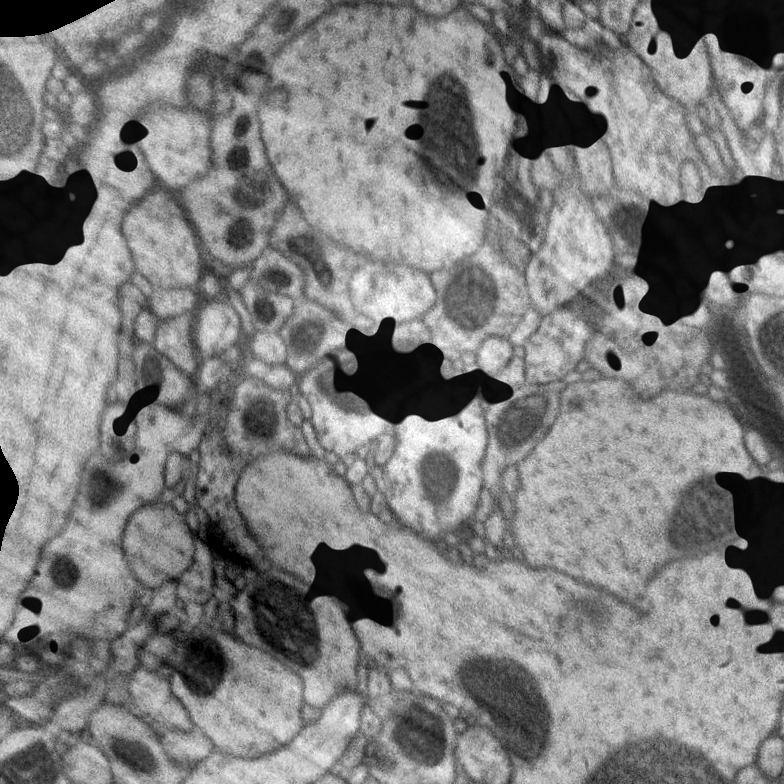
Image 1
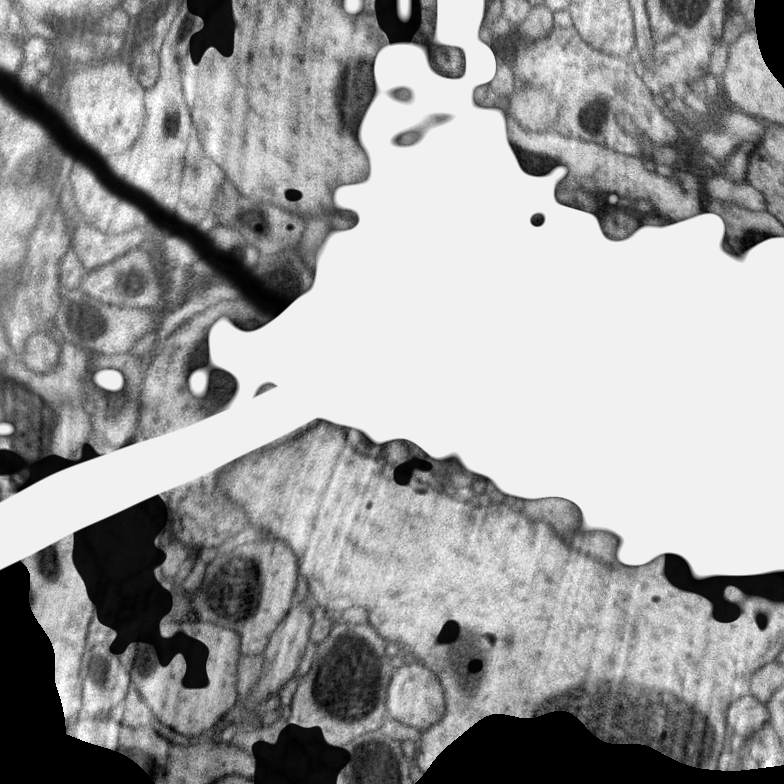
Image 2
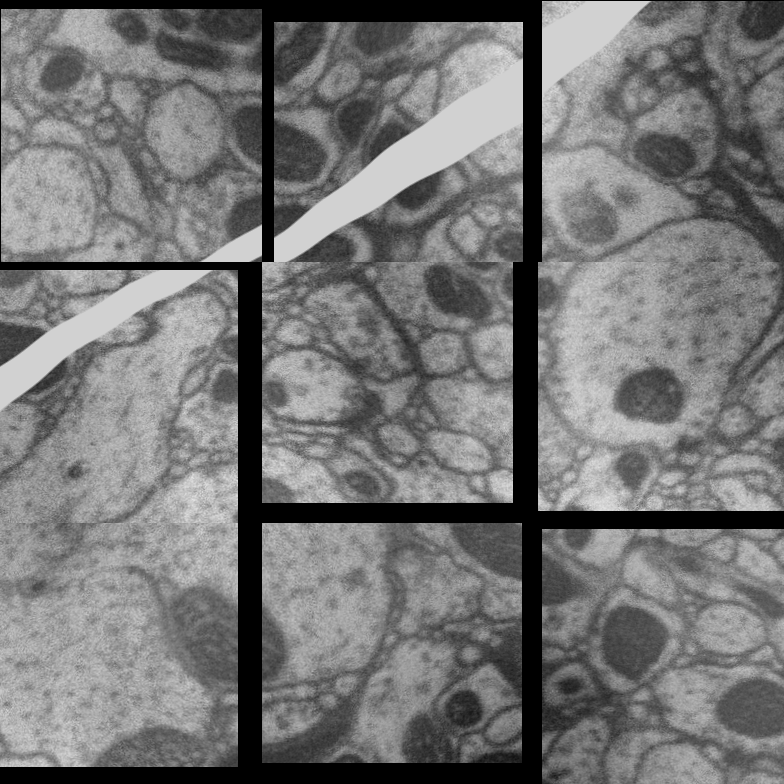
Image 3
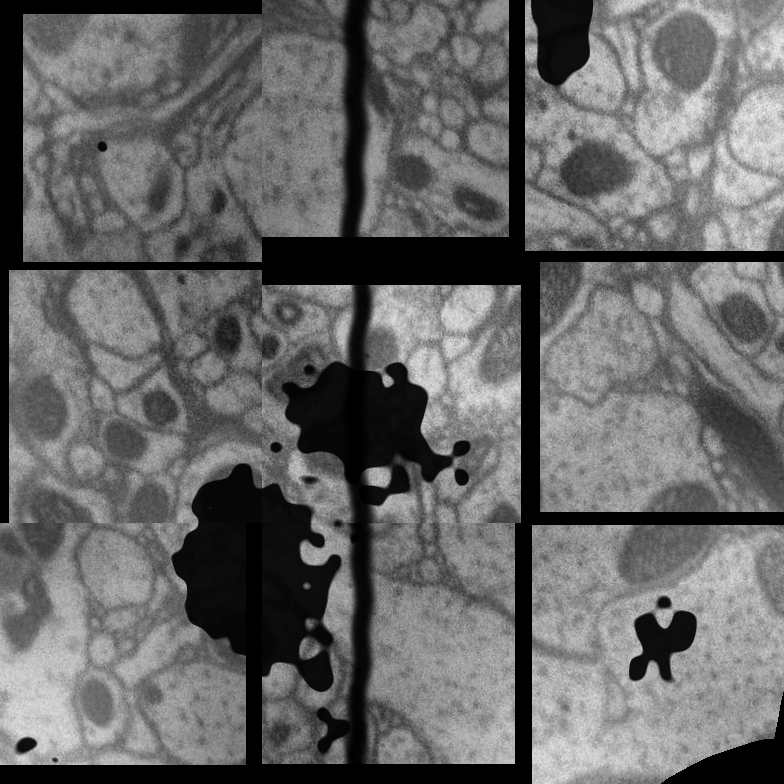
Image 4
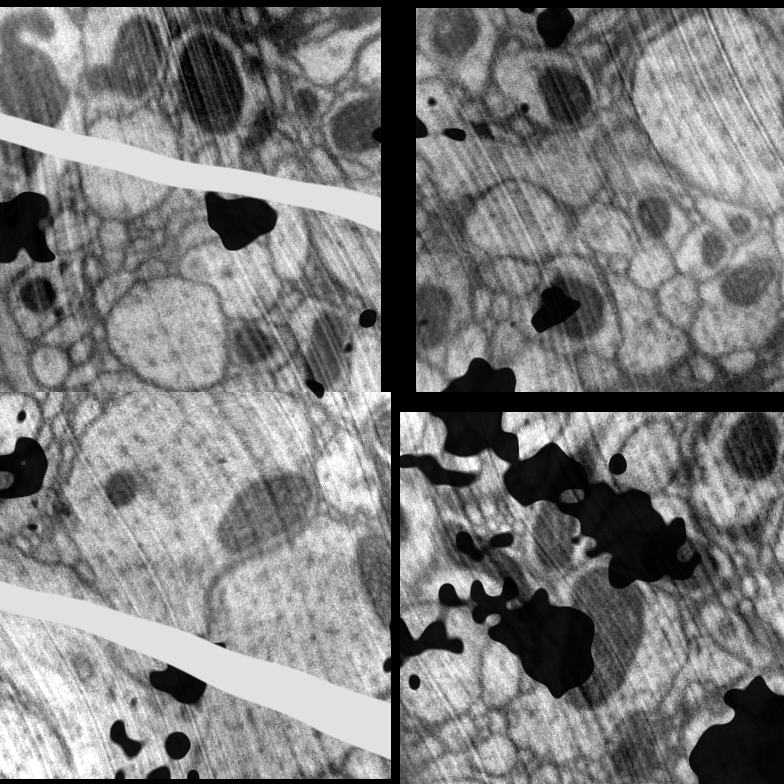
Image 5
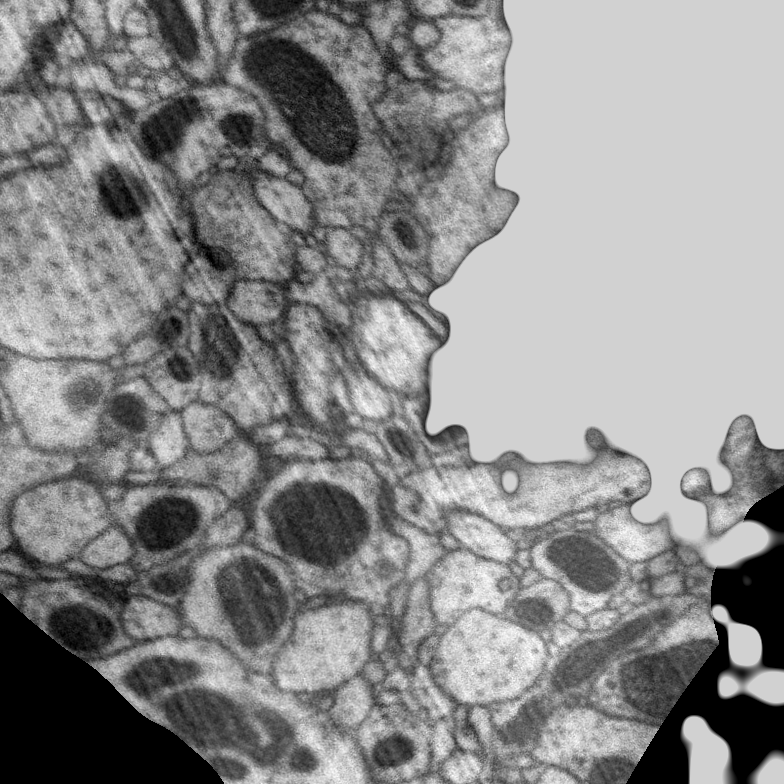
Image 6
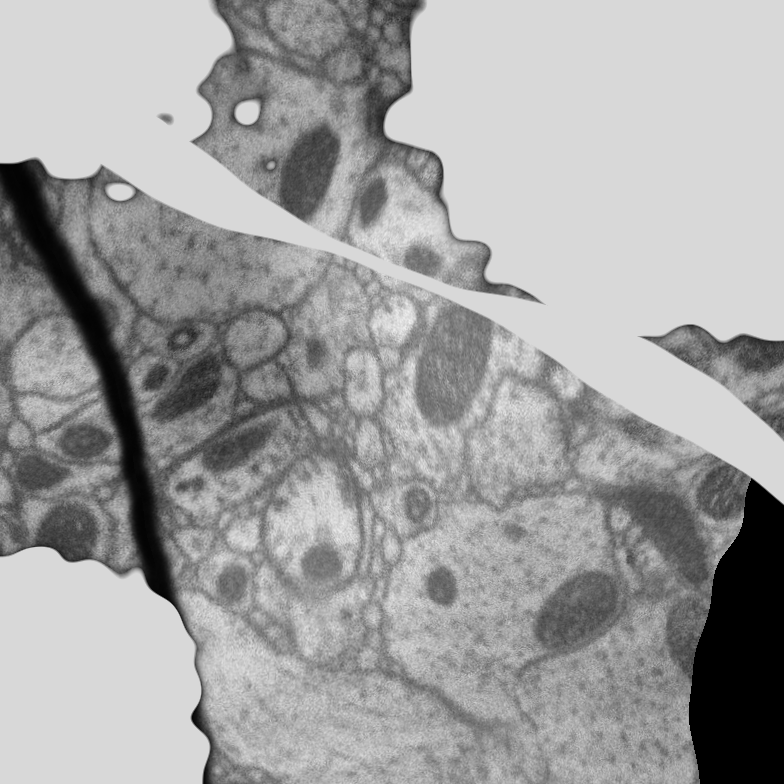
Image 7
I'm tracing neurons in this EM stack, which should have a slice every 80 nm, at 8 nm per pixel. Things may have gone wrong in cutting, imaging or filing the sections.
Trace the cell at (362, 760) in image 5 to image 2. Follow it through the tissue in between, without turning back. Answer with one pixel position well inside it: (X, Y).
(764, 683)

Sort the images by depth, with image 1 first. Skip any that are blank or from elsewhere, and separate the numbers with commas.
1, 2, 4, 7, 3, 6, 5

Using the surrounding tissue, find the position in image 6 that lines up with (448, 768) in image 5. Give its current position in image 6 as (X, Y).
(334, 286)

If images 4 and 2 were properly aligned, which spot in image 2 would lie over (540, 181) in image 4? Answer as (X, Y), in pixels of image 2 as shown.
(558, 123)

